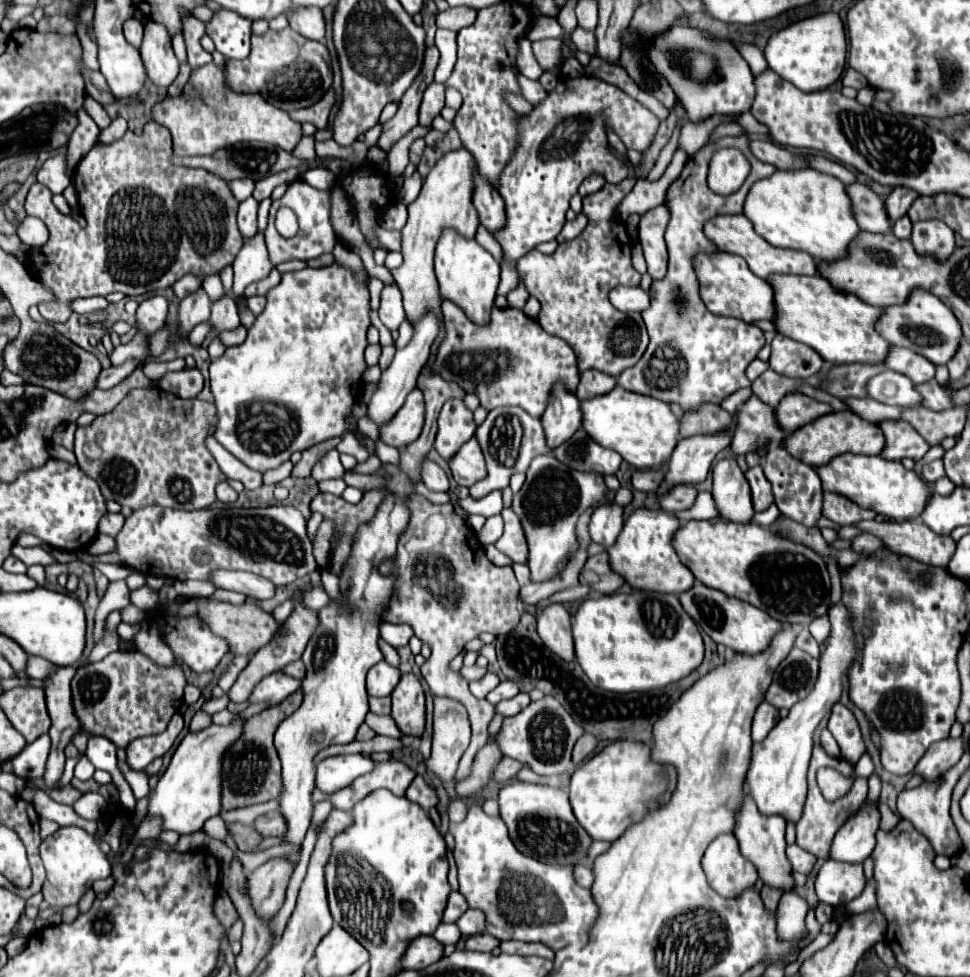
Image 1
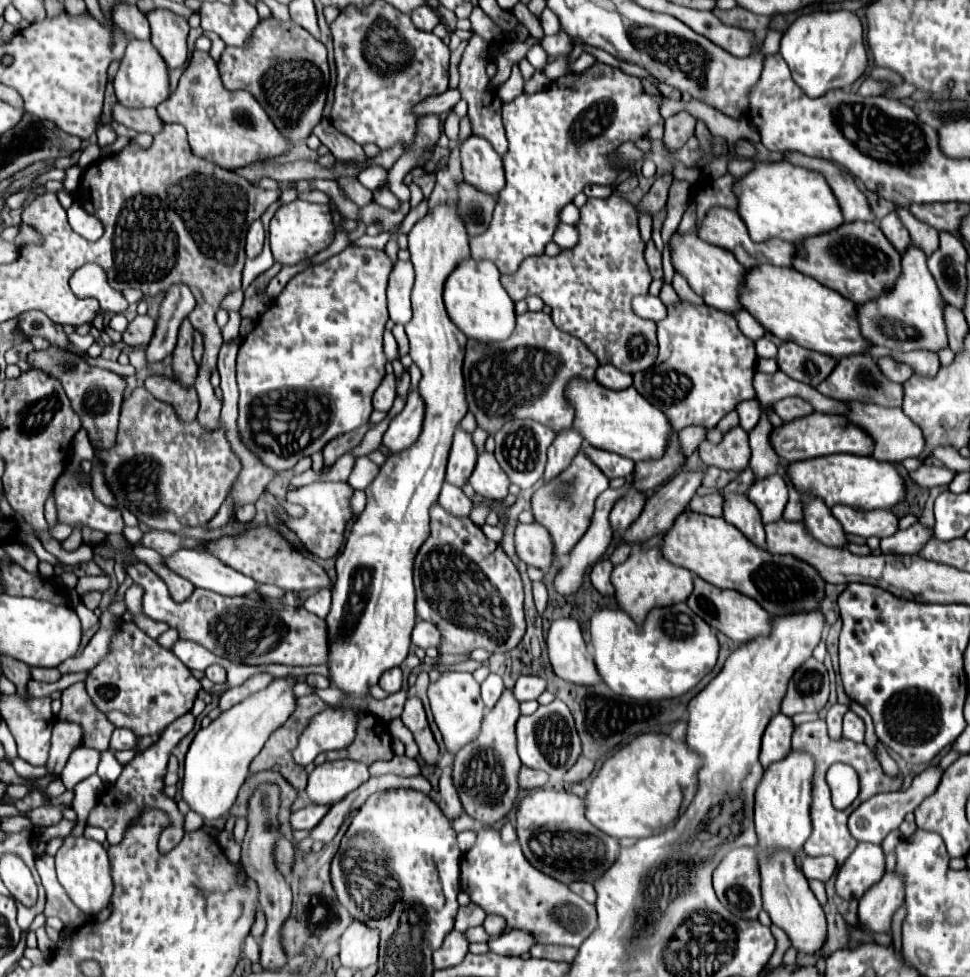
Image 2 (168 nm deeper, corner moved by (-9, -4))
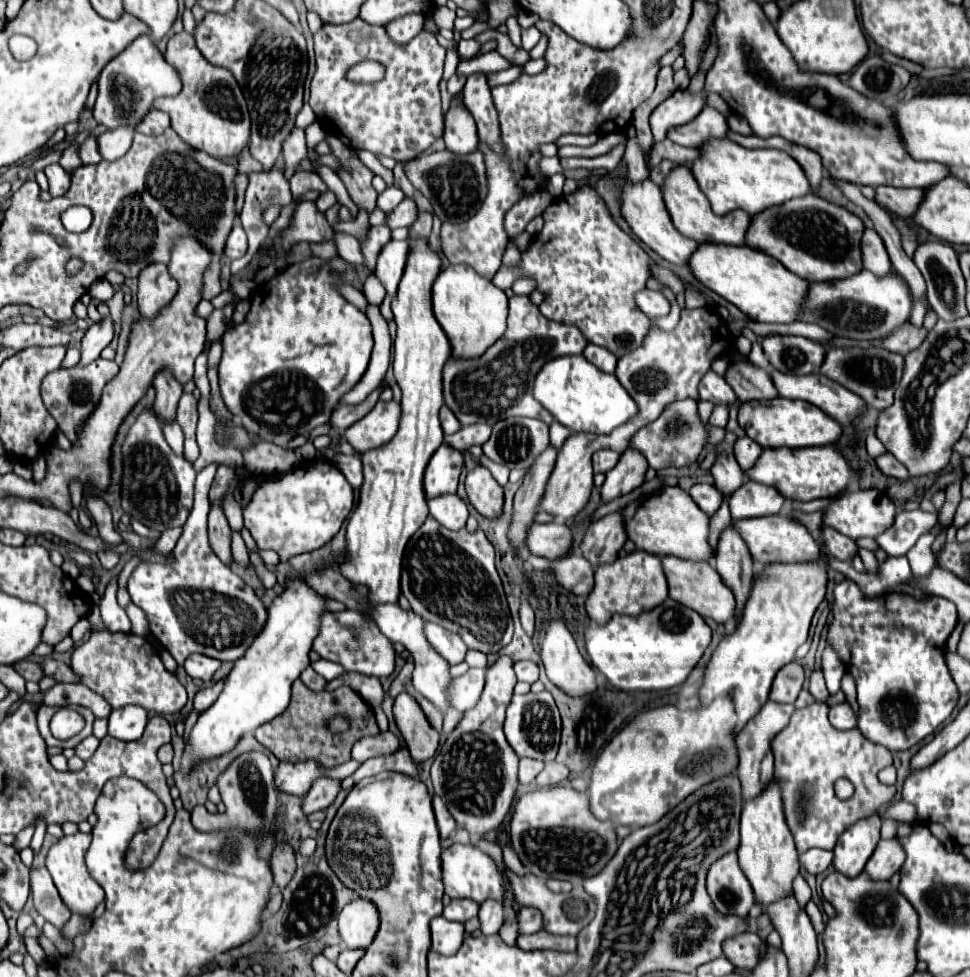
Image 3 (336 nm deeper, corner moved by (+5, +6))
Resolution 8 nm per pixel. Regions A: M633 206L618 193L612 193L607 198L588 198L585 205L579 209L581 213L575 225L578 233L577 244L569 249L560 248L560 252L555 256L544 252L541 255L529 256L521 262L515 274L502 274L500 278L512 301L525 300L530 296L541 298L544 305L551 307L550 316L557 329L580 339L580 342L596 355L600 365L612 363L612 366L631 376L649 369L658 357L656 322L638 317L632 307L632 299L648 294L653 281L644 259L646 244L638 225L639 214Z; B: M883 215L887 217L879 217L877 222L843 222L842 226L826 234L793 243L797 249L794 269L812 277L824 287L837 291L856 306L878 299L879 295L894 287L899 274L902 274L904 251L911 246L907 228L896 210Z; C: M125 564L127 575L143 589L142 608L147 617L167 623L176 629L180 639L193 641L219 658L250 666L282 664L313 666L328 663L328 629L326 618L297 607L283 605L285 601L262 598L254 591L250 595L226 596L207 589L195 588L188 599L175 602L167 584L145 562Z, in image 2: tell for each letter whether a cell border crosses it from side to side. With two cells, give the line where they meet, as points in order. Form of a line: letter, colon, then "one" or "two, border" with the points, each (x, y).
A: one
B: two, border (877, 222), (882, 234), (901, 256)
C: one

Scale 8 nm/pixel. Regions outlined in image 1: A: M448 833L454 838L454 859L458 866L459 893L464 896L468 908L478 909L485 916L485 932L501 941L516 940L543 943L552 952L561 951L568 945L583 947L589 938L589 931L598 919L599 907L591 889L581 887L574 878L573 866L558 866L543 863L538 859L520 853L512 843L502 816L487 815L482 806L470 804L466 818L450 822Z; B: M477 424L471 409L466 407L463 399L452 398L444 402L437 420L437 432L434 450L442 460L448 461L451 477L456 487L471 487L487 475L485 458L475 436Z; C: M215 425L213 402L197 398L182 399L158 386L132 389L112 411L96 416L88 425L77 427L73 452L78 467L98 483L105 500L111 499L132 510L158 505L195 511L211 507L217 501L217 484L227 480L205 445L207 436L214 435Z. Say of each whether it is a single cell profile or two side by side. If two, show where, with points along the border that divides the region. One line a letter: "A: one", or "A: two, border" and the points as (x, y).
A: one
B: two, border (474, 436), (466, 440), (448, 461)
C: one

